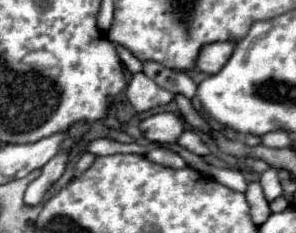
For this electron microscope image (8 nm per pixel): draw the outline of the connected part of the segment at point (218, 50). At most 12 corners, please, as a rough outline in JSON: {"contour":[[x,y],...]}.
{"contour":[[233,42],[209,44],[199,54],[197,68],[217,74],[231,58]]}

